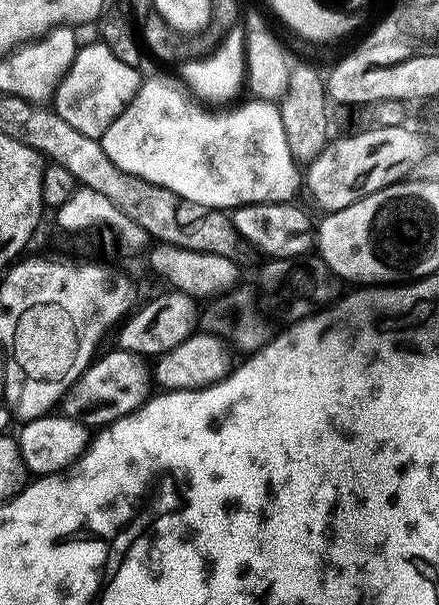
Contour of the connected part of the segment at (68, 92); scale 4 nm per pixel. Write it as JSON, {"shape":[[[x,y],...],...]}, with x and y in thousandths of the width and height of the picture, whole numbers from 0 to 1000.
{"shape":[[[237,71],[194,73],[175,84],[169,102],[128,145],[123,183],[150,195],[150,202],[159,202],[169,215],[226,228],[310,160],[310,150],[323,137],[323,126],[310,117],[312,107],[260,96],[260,89]]]}

